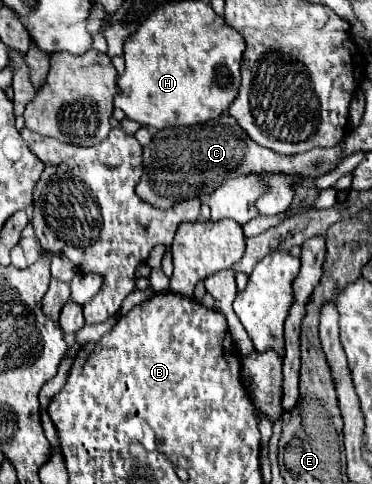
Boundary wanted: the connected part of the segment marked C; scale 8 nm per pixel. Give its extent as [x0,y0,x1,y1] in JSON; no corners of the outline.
[136,112,340,210]

